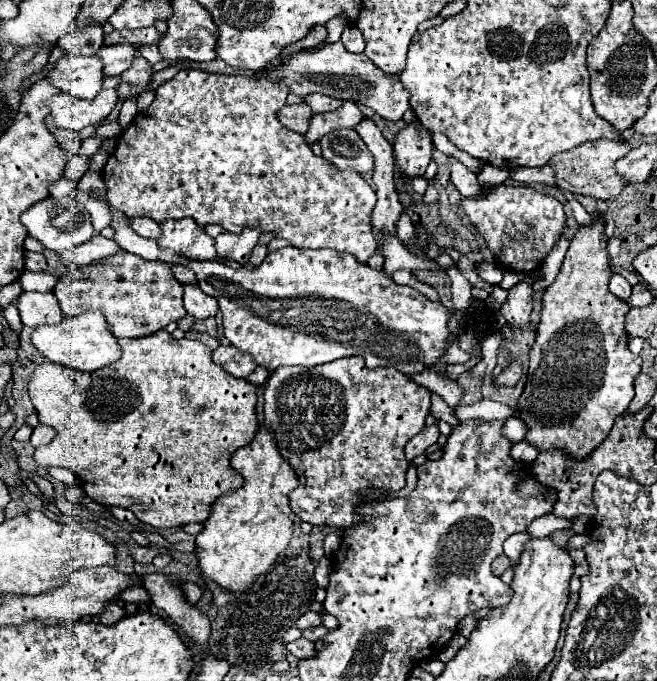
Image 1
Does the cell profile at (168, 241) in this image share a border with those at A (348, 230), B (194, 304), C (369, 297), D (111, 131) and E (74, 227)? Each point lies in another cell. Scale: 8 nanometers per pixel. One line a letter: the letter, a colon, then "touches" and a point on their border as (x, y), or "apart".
A: touches (184, 217)
B: apart
C: touches (181, 255)
D: apart
E: apart

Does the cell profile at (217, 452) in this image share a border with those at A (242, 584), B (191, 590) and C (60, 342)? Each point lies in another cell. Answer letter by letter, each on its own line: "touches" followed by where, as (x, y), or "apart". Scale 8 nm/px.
A: touches (237, 471)
B: apart
C: touches (85, 370)

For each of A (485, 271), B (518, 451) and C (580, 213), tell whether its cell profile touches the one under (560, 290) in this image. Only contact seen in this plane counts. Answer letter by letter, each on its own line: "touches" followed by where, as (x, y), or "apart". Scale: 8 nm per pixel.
A: apart
B: touches (532, 445)
C: touches (588, 224)

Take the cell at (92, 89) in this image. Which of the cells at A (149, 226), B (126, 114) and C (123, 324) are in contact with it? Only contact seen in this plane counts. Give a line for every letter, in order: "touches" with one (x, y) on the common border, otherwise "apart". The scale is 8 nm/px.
A: apart
B: apart
C: apart

